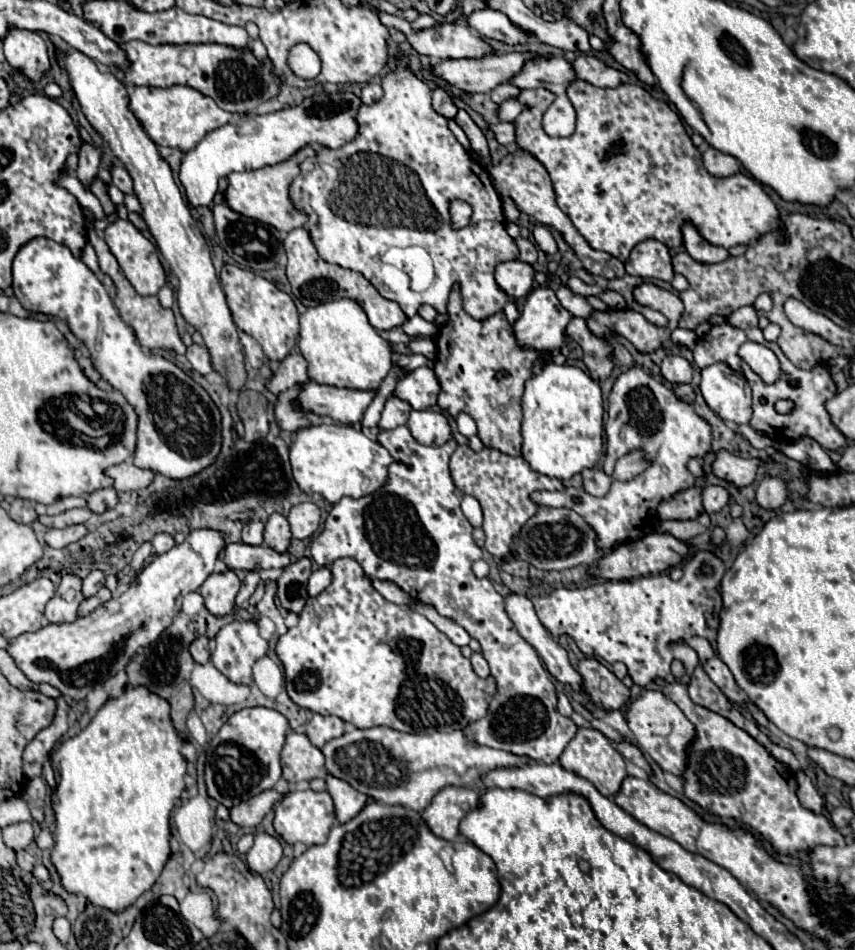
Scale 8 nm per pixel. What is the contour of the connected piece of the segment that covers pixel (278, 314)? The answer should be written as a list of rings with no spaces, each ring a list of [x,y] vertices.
[[[234,264],[222,266],[220,282],[236,326],[244,330],[248,336],[252,336],[254,340],[258,340],[258,344],[264,348],[264,354],[270,360],[286,358],[298,338],[298,310],[294,306],[294,300],[286,292],[278,290],[266,278],[258,276],[252,270],[238,268]]]

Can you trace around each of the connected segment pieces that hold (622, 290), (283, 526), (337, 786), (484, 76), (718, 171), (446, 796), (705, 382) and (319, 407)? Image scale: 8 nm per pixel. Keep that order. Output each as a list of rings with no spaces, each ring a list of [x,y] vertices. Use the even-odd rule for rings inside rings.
[[[626,274],[626,276],[622,276],[622,278],[610,280],[610,282],[606,284],[606,288],[608,288],[608,290],[614,290],[614,292],[618,292],[618,294],[622,294],[622,296],[626,298],[626,304],[628,304],[630,310],[638,310],[638,308],[636,308],[638,304],[634,302],[634,288],[640,286],[640,284],[642,284],[640,278],[634,278],[634,276]]]
[[[272,514],[264,526],[264,544],[276,552],[286,552],[290,544],[290,526],[282,514]]]
[[[326,776],[326,784],[328,784],[328,792],[334,800],[334,808],[336,808],[336,818],[340,824],[346,824],[350,822],[350,818],[358,816],[362,812],[362,808],[366,806],[366,796],[356,792],[350,784],[338,780],[338,778],[332,778],[332,776]]]
[[[488,54],[486,58],[448,58],[430,64],[434,76],[456,86],[462,92],[492,92],[498,84],[508,82],[534,54]]]
[[[706,148],[702,152],[702,160],[704,160],[704,166],[706,170],[712,174],[712,176],[732,176],[740,170],[740,162],[730,156],[730,154],[722,154],[714,148]]]
[[[446,786],[432,798],[430,806],[422,812],[422,818],[426,818],[432,834],[452,842],[458,838],[460,820],[476,806],[476,802],[476,792],[464,786]]]
[[[712,364],[702,370],[700,390],[706,404],[722,420],[750,422],[752,418],[750,384],[740,372],[734,372],[726,364]]]
[[[306,382],[302,386],[298,404],[308,412],[330,416],[344,424],[356,424],[360,422],[364,410],[374,400],[374,396],[376,390],[352,390]]]

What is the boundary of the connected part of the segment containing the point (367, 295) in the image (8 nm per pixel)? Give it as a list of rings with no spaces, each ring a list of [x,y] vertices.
[[[296,228],[292,232],[288,232],[286,240],[284,240],[284,248],[286,248],[286,254],[288,254],[288,264],[286,264],[286,276],[290,280],[290,286],[292,286],[292,294],[304,304],[304,306],[316,306],[318,302],[330,302],[330,300],[338,300],[338,298],[352,298],[356,300],[370,324],[376,328],[376,330],[392,330],[392,328],[398,328],[402,326],[408,318],[406,314],[402,314],[400,306],[392,300],[386,300],[378,294],[378,290],[360,274],[360,272],[354,272],[354,270],[346,270],[342,266],[336,266],[336,264],[328,264],[324,262],[312,240],[310,240],[310,234],[306,228]]]

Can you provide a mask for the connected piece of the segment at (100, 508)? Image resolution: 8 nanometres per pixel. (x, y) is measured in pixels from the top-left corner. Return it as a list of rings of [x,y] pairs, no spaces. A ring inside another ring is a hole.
[[[104,488],[104,490],[96,490],[88,496],[88,508],[96,514],[102,514],[104,510],[110,510],[118,504],[118,496],[114,488]]]

